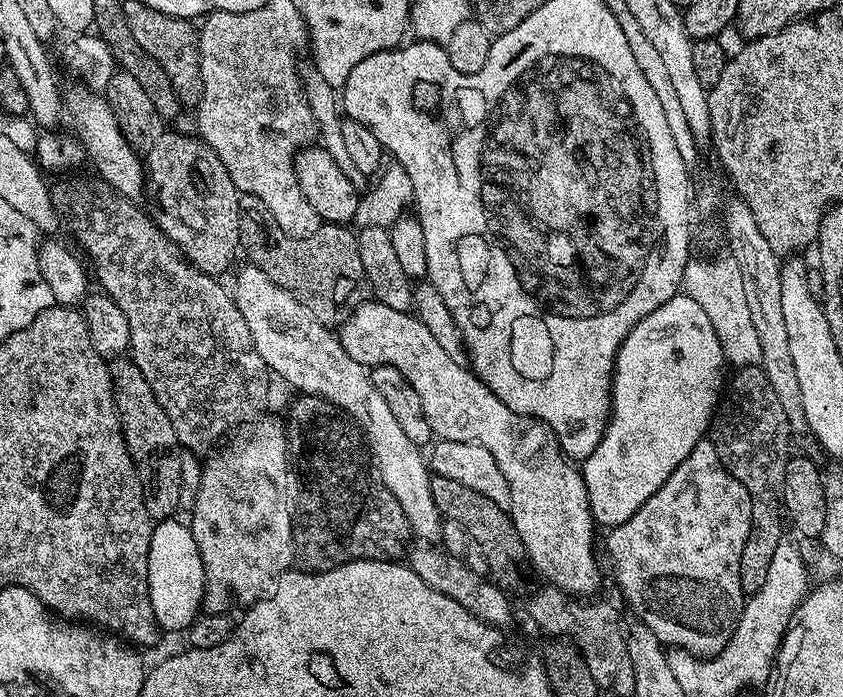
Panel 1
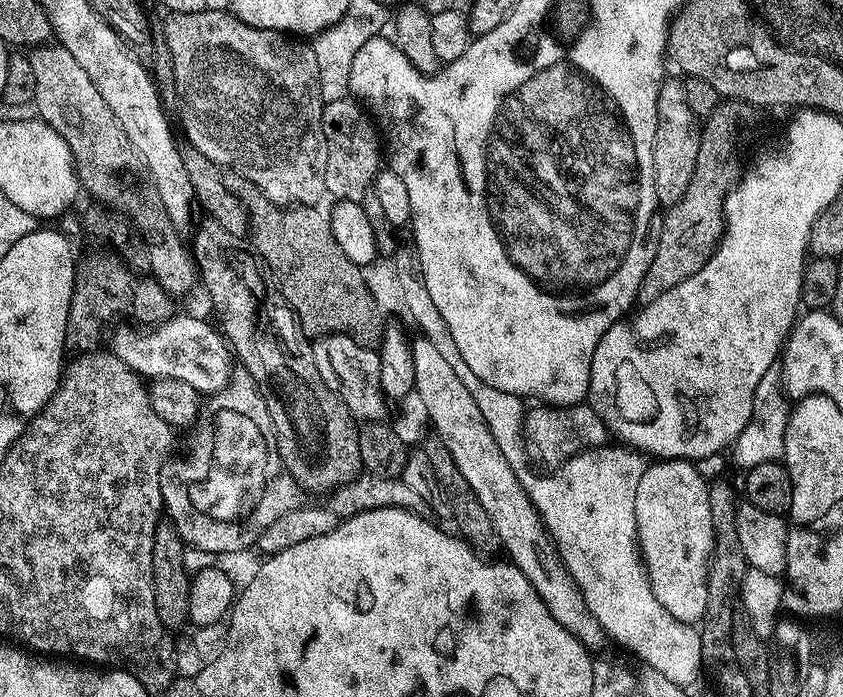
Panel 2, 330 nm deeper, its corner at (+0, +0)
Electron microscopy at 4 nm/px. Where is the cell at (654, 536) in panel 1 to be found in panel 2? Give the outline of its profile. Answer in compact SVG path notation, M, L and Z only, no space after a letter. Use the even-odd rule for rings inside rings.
M657 459L649 463L648 468L638 478L638 494L634 494L634 518L636 519L636 538L640 541L640 555L644 561L644 569L648 572L648 581L654 590L654 598L662 602L662 606L668 613L674 614L678 622L686 622L695 625L704 617L706 610L706 582L708 581L708 563L712 561L712 548L716 545L716 531L710 514L710 498L708 497L709 481L699 472L697 465L690 460L662 460Z

